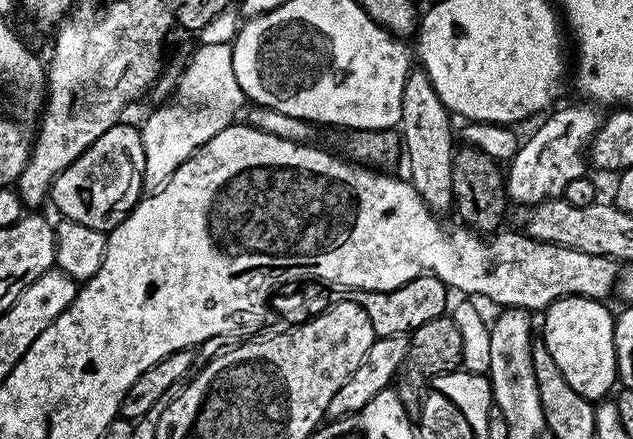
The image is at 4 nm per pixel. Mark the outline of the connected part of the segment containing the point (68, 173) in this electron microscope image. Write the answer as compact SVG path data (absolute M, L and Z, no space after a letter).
M125 123L111 126L55 178L51 204L62 212L64 219L108 234L128 218L129 211L142 199L145 166L141 129Z

